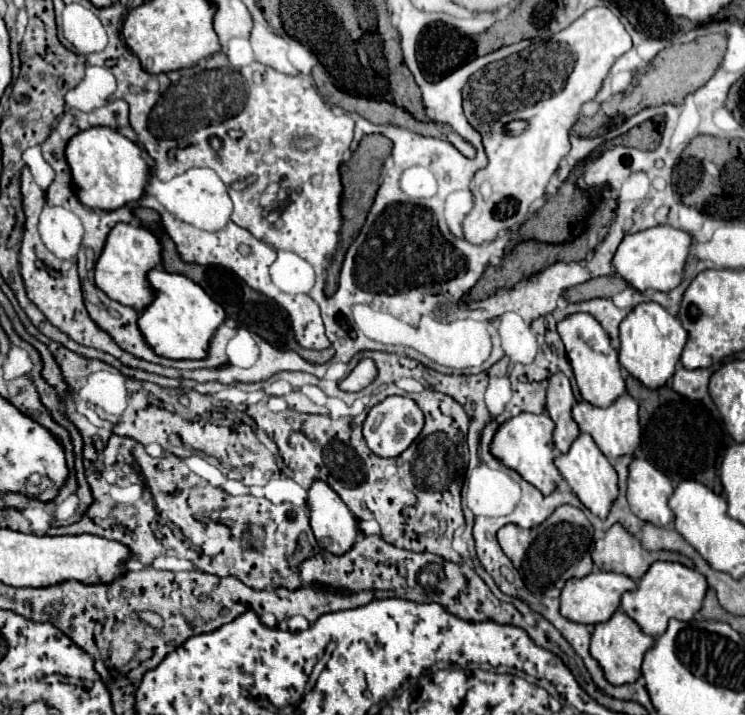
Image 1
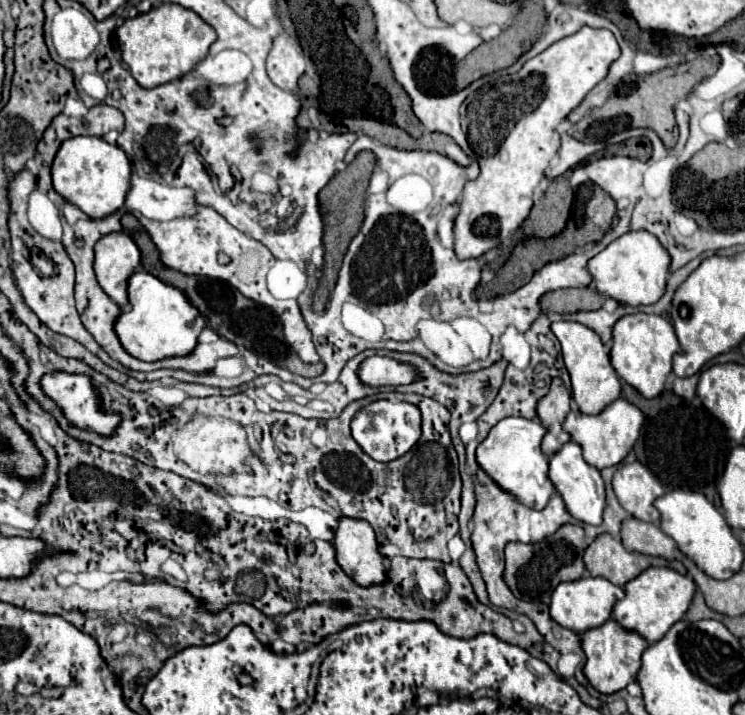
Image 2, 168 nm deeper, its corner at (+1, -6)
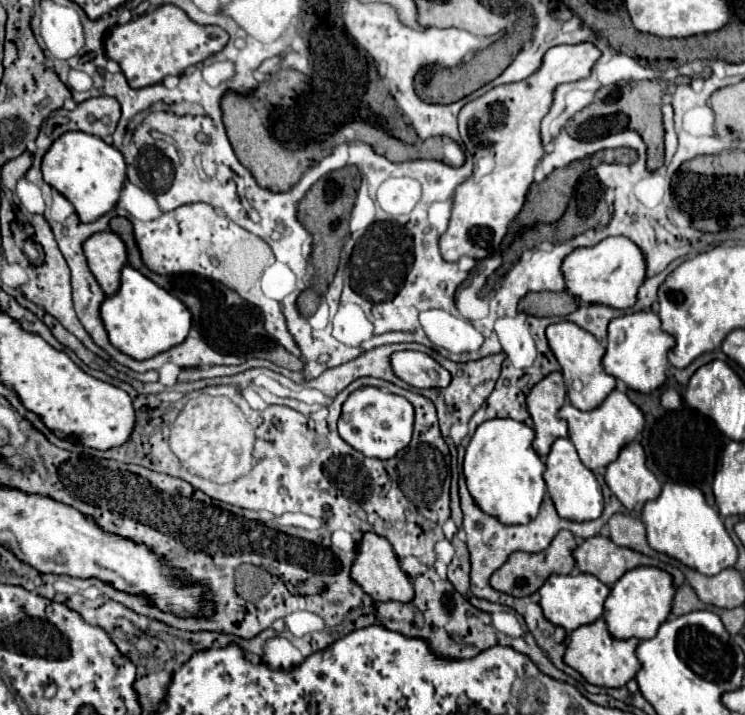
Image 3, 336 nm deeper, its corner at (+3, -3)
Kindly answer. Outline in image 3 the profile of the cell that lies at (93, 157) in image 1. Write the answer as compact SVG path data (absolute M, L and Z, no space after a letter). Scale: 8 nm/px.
M83 131L63 133L45 153L41 171L43 171L45 183L57 189L61 195L65 195L73 203L83 223L91 223L101 215L109 213L117 205L119 193L125 183L123 155L113 145L107 145L101 137L95 137Z

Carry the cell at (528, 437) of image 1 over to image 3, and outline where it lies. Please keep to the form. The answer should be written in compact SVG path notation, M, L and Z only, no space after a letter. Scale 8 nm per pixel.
M489 419L475 429L465 453L463 471L469 493L485 513L507 525L529 523L539 513L539 505L547 491L543 481L545 463L531 447L533 439L535 429L521 421Z

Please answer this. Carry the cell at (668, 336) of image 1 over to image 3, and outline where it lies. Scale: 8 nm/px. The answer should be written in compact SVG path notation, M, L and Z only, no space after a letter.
M639 311L623 315L609 325L609 343L603 357L603 367L615 379L621 379L627 387L651 393L663 385L667 377L667 353L675 345L675 339L661 329L661 319L653 311Z

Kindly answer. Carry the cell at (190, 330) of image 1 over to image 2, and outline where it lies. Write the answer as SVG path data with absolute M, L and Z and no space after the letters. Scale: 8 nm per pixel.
M137 270L129 278L127 292L129 310L123 310L115 320L115 334L131 356L145 362L155 362L171 356L185 356L195 348L197 336L205 328L205 318L193 304L189 304L181 290L163 284L145 270Z

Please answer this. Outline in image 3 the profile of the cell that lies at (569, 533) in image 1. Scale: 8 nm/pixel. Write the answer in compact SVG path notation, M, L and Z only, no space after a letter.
M559 531L557 537L551 541L551 545L545 551L539 553L525 553L525 551L515 551L509 555L509 559L505 561L503 567L499 567L493 577L491 577L491 585L507 595L513 597L527 597L533 595L541 589L541 585L547 581L549 575L567 575L571 573L571 569L575 567L575 559L573 559L573 551L577 549L577 541L573 537L571 531Z

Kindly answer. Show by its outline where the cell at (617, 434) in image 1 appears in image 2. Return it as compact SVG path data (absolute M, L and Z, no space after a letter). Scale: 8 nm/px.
M617 398L597 416L581 414L579 408L573 404L571 412L563 422L563 430L571 436L573 442L577 442L583 448L585 462L595 466L597 470L603 470L607 466L617 466L619 462L623 462L627 452L633 450L633 444L637 442L637 436L641 432L641 424L643 424L643 412L631 402Z

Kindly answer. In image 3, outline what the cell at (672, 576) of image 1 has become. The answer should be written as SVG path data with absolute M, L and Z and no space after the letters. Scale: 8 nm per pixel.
M637 567L627 571L613 587L611 595L605 601L605 613L603 619L607 621L609 633L615 639L651 639L655 637L661 623L667 621L671 613L671 603L675 597L675 585L673 577L657 567Z

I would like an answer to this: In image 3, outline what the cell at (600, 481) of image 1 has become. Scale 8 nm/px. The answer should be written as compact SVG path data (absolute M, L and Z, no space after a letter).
M557 439L551 447L551 453L547 457L547 469L543 473L545 483L547 483L547 491L555 503L557 513L563 519L569 521L591 521L591 519L599 519L603 513L603 493L601 487L593 475L591 469L587 469L579 455L575 445L569 439Z

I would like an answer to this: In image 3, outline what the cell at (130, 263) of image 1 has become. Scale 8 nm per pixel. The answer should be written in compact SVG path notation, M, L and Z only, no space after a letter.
M113 231L95 233L83 243L83 251L105 295L115 295L121 285L121 269L127 263L127 249L121 237Z

